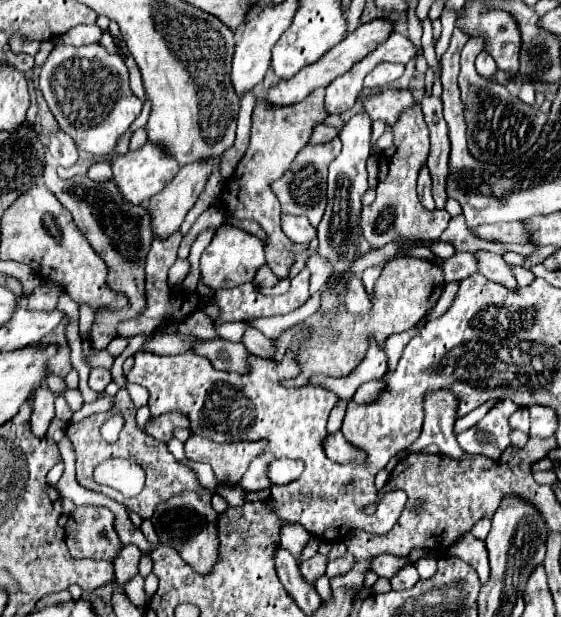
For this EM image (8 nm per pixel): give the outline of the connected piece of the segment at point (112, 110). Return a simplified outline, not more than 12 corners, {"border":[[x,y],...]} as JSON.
{"border":[[56,45],[38,85],[88,155],[142,111],[124,59]]}

